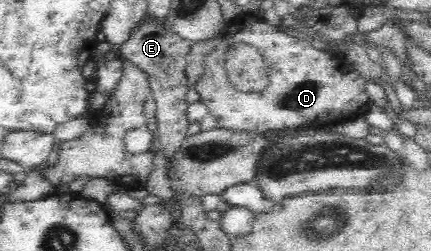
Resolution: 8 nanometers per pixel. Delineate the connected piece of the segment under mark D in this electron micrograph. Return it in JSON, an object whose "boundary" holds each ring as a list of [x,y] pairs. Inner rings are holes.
{"boundary":[[[253,20],[248,22],[243,28],[239,28],[233,34],[227,32],[224,34],[224,40],[221,44],[217,44],[209,56],[205,58],[205,73],[196,83],[196,92],[200,96],[199,102],[205,103],[209,113],[217,118],[215,127],[226,128],[231,130],[247,130],[257,132],[274,131],[275,129],[284,129],[285,127],[303,127],[307,126],[307,120],[319,120],[323,118],[325,121],[333,119],[333,116],[343,116],[343,112],[353,110],[353,108],[363,108],[364,110],[372,104],[367,95],[366,82],[355,71],[349,72],[343,68],[343,64],[339,64],[339,60],[332,56],[329,50],[321,48],[317,50],[310,42],[299,40],[299,38],[289,36],[275,25],[265,22],[265,20]],[[234,43],[244,43],[253,46],[263,57],[265,67],[268,70],[269,85],[267,89],[259,93],[245,94],[235,90],[226,78],[226,70],[224,68],[228,47]]]}

